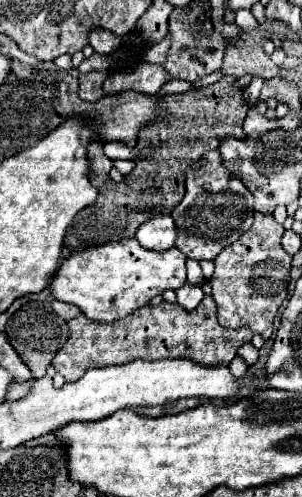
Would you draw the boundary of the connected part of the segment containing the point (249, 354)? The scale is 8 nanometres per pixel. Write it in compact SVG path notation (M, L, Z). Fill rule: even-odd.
M248 342L248 344L244 344L240 350L238 350L238 354L252 366L258 358L260 358L260 352L254 348L254 344L252 342Z

